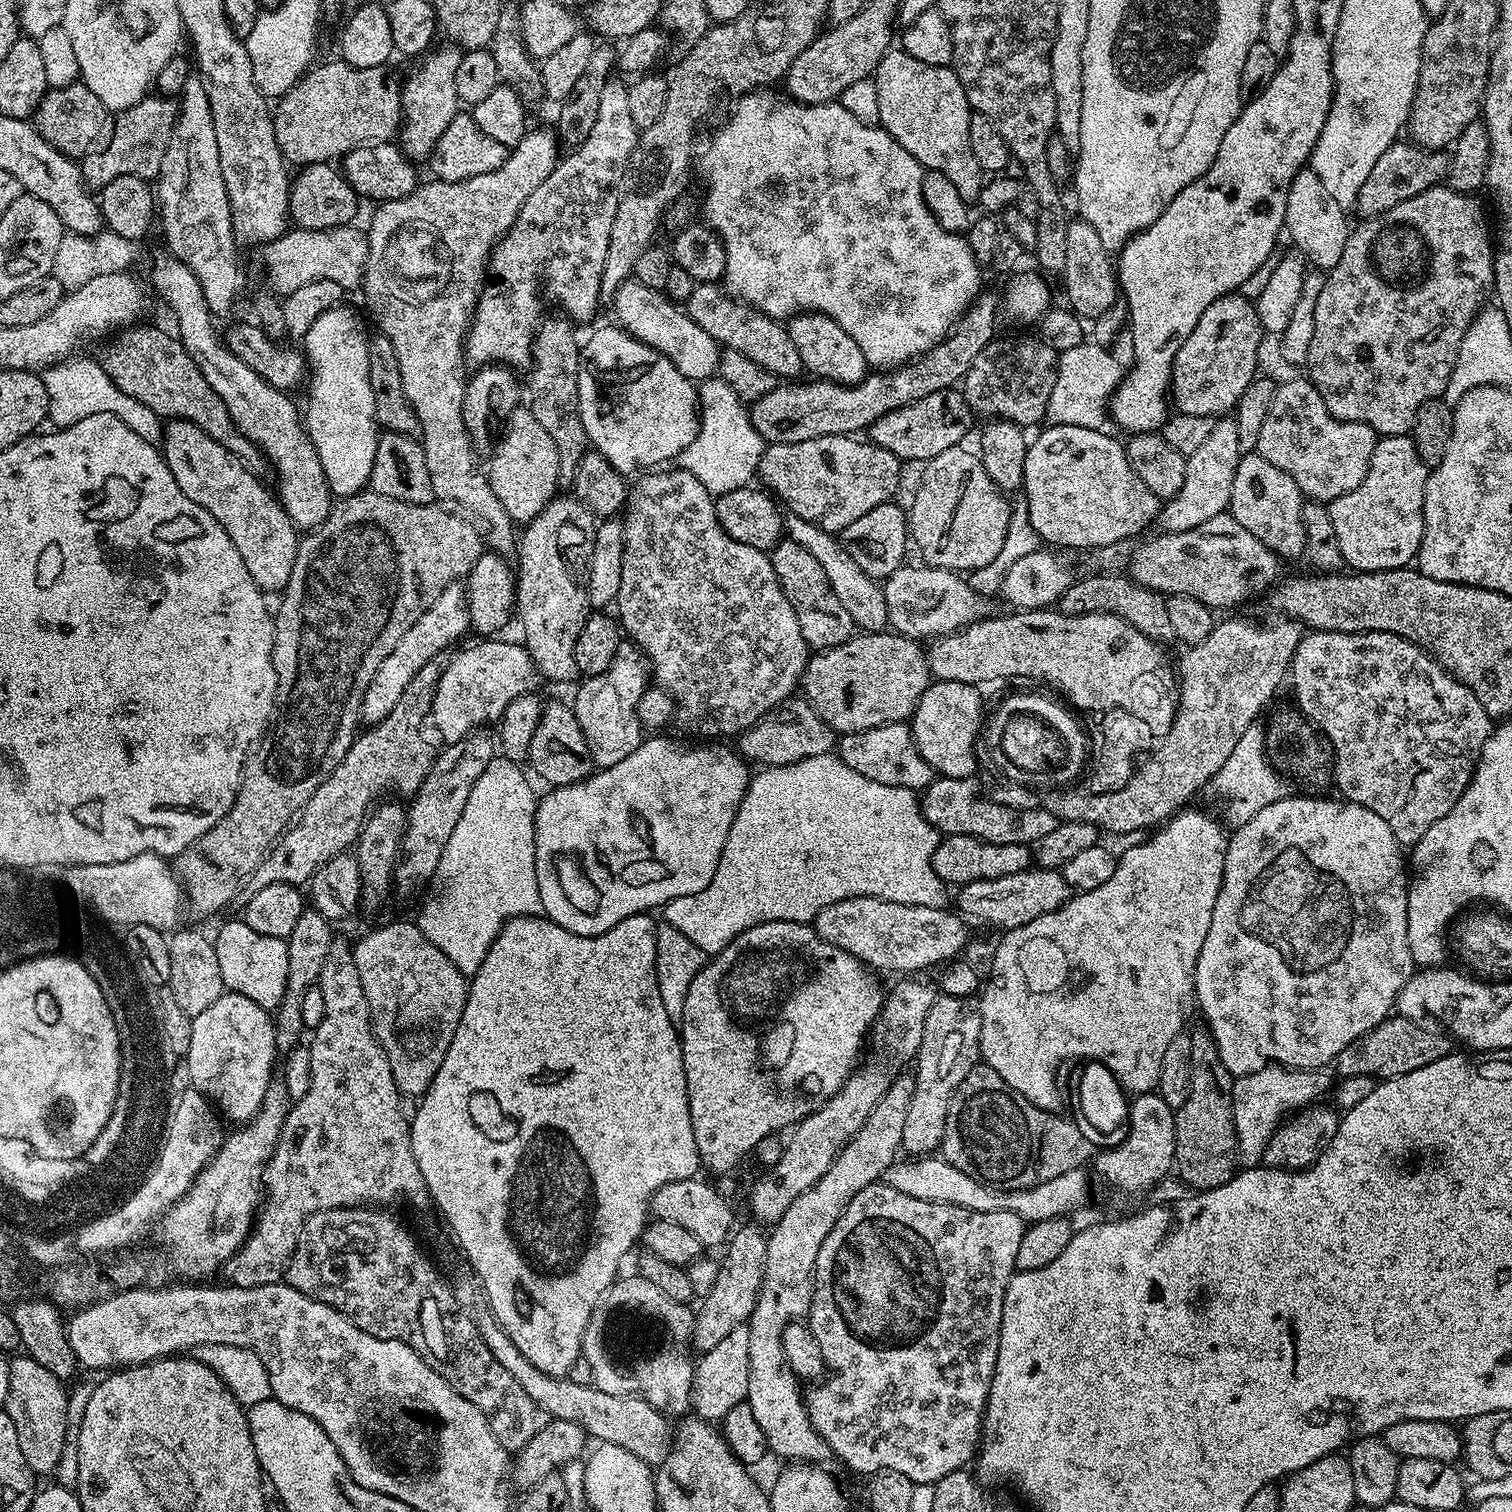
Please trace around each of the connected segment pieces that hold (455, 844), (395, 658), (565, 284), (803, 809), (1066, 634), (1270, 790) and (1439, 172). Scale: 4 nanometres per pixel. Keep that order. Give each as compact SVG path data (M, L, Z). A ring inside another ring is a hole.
M500 754L478 774L462 818L454 825L454 834L450 834L436 867L440 889L425 902L418 917L422 934L458 966L465 978L471 978L482 966L482 958L507 920L542 912L536 869L538 792L528 781L529 773L520 768L517 761Z
M459 583L446 586L434 606L430 606L430 610L426 610L426 614L422 614L422 618L418 618L418 622L414 622L414 626L410 626L406 634L402 634L398 646L394 646L394 650L386 654L386 662L382 662L378 670L374 670L374 678L370 678L370 686L360 707L363 723L371 726L382 722L382 718L386 718L390 710L394 710L398 698L402 698L402 690L410 686L410 678L414 678L414 674L418 674L418 670L422 670L426 662L437 659L441 655L439 652L446 651L469 628L468 597L465 589Z
M609 78L606 86L602 86L602 98L598 102L598 122L594 122L594 130L590 130L590 134L584 140L579 141L575 145L576 148L568 157L566 155L559 161L554 171L536 190L530 198L526 198L525 204L518 211L518 216L510 226L509 232L501 238L501 240L493 246L492 254L488 259L487 271L490 275L487 277L486 283L480 289L480 298L476 301L476 310L472 317L472 322L468 330L467 337L464 341L464 354L469 365L485 366L485 365L505 365L511 366L513 369L527 369L532 362L532 342L536 338L536 333L540 327L542 313L540 313L540 295L543 294L544 288L548 291L548 296L552 300L560 303L559 311L565 317L571 318L573 321L588 320L596 312L596 307L602 303L600 287L602 286L602 268L606 266L606 250L610 250L610 226L614 226L614 210L618 210L618 190L620 189L620 179L622 174L628 168L630 158L636 149L638 139L638 129L634 126L634 118L630 118L630 105L628 99L628 84L625 81L616 80L617 78Z
M836 754L806 758L793 764L768 766L757 772L760 773L757 775L755 773L748 783L742 806L739 807L738 814L734 818L734 825L730 828L730 833L727 834L726 846L723 847L722 857L719 858L718 868L710 880L710 884L706 886L705 890L698 891L696 894L672 899L662 910L665 923L685 934L707 955L717 954L746 930L752 926L761 925L762 922L798 921L811 923L826 906L844 901L846 898L878 897L890 902L902 902L910 906L930 906L931 908L944 908L947 905L949 889L944 880L934 872L932 865L932 855L940 845L942 836L937 832L935 826L924 817L921 797L913 789L882 786L882 782L862 778L862 774L858 774L858 770L852 770L850 766L846 766L846 762Z
M1016 610L1011 614L1013 616L995 616L995 614L992 614L983 620L978 620L968 625L968 627L961 628L957 632L933 639L930 644L932 649L929 647L926 652L928 669L932 671L933 677L936 680L966 682L967 684L984 686L987 680L1004 680L1007 676L1033 676L1034 679L1045 680L1046 683L1053 684L1058 691L1065 692L1072 699L1073 704L1080 710L1103 714L1113 708L1124 709L1132 714L1136 714L1138 718L1142 718L1154 738L1164 736L1169 732L1180 701L1179 683L1174 677L1173 665L1172 668L1168 665L1168 660L1164 657L1163 650L1160 649L1163 647L1157 641L1152 640L1146 634L1142 634L1142 630L1134 630L1134 626L1130 626L1130 622L1126 622L1122 616L1106 614L1105 612L1091 612L1085 616L1066 616L1059 610Z
M1255 723L1247 728L1242 738L1234 746L1233 753L1226 758L1225 766L1213 780L1213 787L1218 787L1219 794L1228 802L1226 806L1227 823L1234 828L1245 825L1254 818L1258 811L1264 810L1271 803L1283 799L1286 794L1283 777L1271 765L1267 755L1267 737L1265 727Z
M1408 142L1394 143L1388 147L1386 154L1382 154L1382 158L1378 158L1378 162L1374 162L1374 170L1370 170L1362 190L1358 190L1355 211L1360 211L1359 215L1364 218L1382 214L1398 206L1398 202L1406 202L1406 198L1414 198L1437 187L1447 174L1448 156L1443 151L1413 146Z

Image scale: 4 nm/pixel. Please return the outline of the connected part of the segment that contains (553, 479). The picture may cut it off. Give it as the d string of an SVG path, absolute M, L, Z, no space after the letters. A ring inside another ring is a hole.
M516 407L505 424L508 425L504 428L504 437L499 437L487 461L486 475L498 502L506 506L506 514L510 514L517 525L523 526L542 514L542 510L557 495L560 479L558 450L554 450L554 441L538 423L538 418L534 418L531 407Z

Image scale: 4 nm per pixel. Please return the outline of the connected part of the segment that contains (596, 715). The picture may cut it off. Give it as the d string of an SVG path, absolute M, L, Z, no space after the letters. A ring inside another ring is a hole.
M622 642L605 672L581 679L579 684L576 700L571 701L572 713L578 718L578 726L582 726L593 765L603 770L622 762L626 754L634 754L640 744L642 729L636 711L638 698L650 687L650 665L635 644Z

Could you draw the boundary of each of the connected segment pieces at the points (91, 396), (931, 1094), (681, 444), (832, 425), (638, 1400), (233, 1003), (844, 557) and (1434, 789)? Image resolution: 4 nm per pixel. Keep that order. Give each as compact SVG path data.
M84 354L77 355L75 358L59 361L51 366L45 367L42 372L42 379L46 386L48 395L48 420L57 429L68 428L74 422L82 422L90 414L114 414L138 438L146 438L146 442L159 445L162 440L162 418L150 406L142 406L130 394L122 394L118 386L104 372L103 363L87 360Z
M937 995L934 1006L930 1008L930 1014L926 1016L920 1049L916 1051L916 1089L910 1098L906 1127L902 1129L902 1148L905 1153L923 1158L939 1149L944 1140L950 1102L958 1086L966 1082L966 1074L970 1074L970 1070L974 1070L974 1066L981 1063L981 1030L980 1009L971 999Z
M620 326L600 328L588 341L583 341L578 370L578 410L582 414L582 426L586 426L589 445L614 466L625 478L631 472L644 474L659 469L667 460L675 461L700 429L700 405L698 388L656 349L632 337Z
M987 292L976 297L972 307L941 344L899 368L869 374L860 384L836 384L819 378L809 379L809 384L777 383L770 394L762 394L762 398L748 408L754 430L758 430L765 445L806 442L819 436L860 434L871 428L882 414L893 412L918 398L926 398L926 394L959 385L978 352L997 335L998 296Z
M481 1306L474 1312L474 1319L480 1330L480 1337L486 1342L490 1354L494 1354L498 1366L504 1367L512 1375L514 1382L518 1382L518 1386L522 1386L522 1390L526 1390L526 1394L530 1394L530 1398L534 1398L534 1402L542 1406L549 1418L574 1422L582 1426L585 1433L591 1439L593 1436L596 1442L622 1446L622 1450L630 1450L649 1466L663 1465L670 1451L670 1420L660 1409L640 1396L606 1394L606 1390L598 1390L592 1384L578 1386L578 1382L546 1374L538 1370L538 1366L534 1366L534 1362L530 1362L530 1358L526 1358L526 1354L522 1354L518 1346L514 1346L514 1342L510 1342L510 1334L502 1330L491 1310Z
M225 991L218 1002L214 1002L214 1006L192 1017L190 1050L186 1057L188 1076L192 1079L189 1081L191 1087L204 1093L225 1117L228 1115L232 1120L240 1120L236 1122L247 1122L255 1116L262 1106L269 1084L273 1083L272 1063L276 1056L278 1060L276 1025L269 1009L258 1006L258 1002L250 1002L250 998L242 994Z
M789 515L786 520L786 534L794 543L810 550L810 554L814 554L814 558L818 558L822 570L826 570L826 578L830 582L838 602L842 602L842 606L854 618L857 629L864 632L882 632L889 627L883 587L877 581L871 580L862 570L862 566L858 566L858 562L854 562L854 558L850 558L850 554L846 554L843 544L833 533L824 532L818 526L806 522L802 518Z
M1314 631L1300 637L1292 655L1290 684L1291 680L1292 688L1296 691L1296 700L1300 703L1299 711L1319 729L1332 753L1334 788L1340 791L1337 793L1343 799L1358 806L1366 806L1366 810L1374 810L1374 814L1378 814L1378 818L1382 818L1382 822L1386 822L1386 826L1394 830L1394 838L1398 838L1401 846L1415 846L1422 838L1422 834L1426 834L1426 830L1430 830L1430 826L1438 822L1438 818L1446 818L1446 814L1450 814L1450 810L1458 802L1458 798L1462 798L1466 786L1472 780L1476 762L1480 759L1480 751L1488 740L1490 731L1490 718L1482 702L1478 702L1478 698L1462 681L1454 679L1437 660L1433 660L1418 645L1404 640L1401 636L1389 632Z

